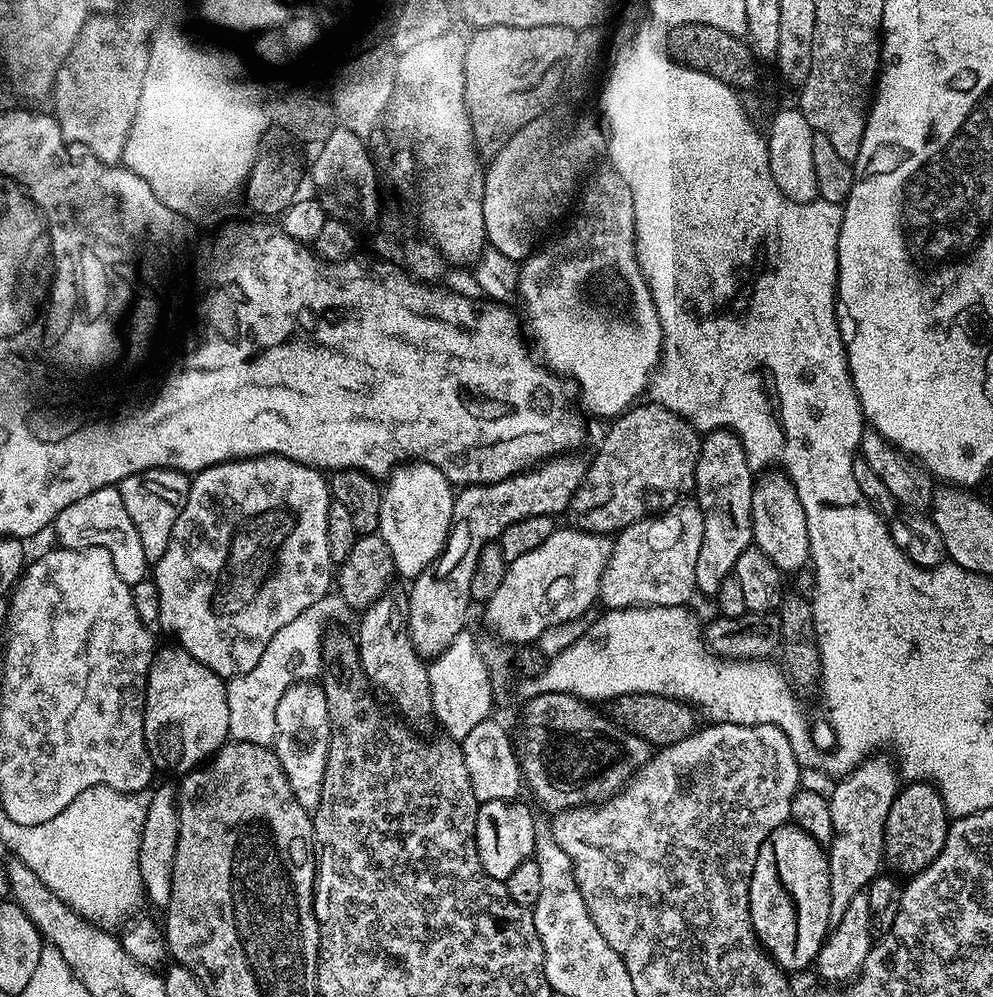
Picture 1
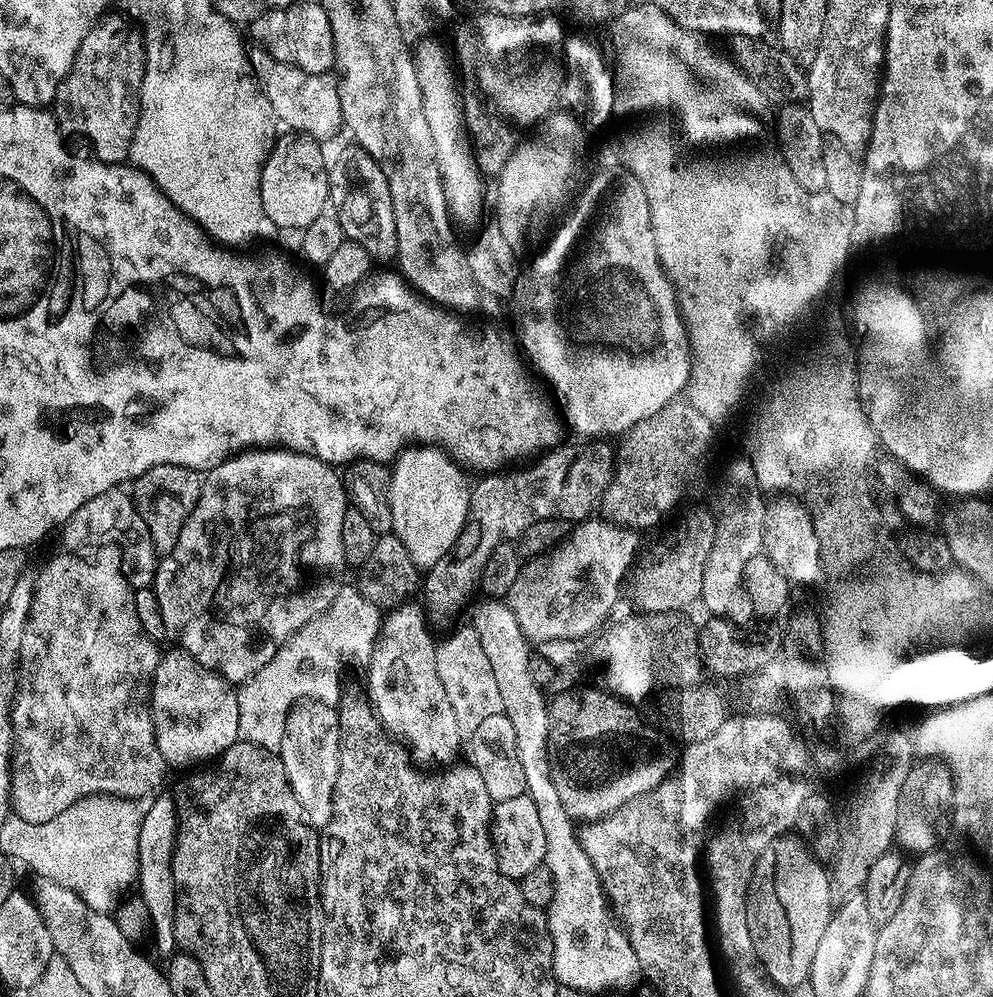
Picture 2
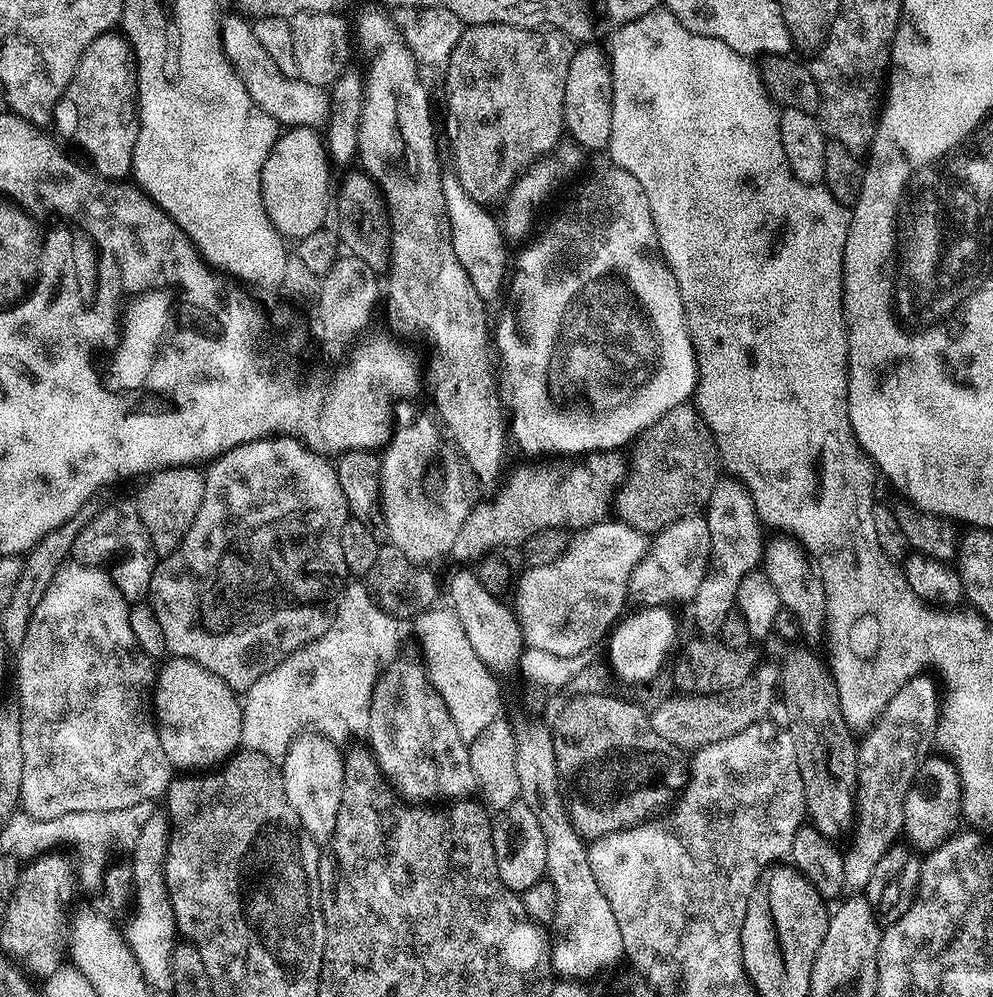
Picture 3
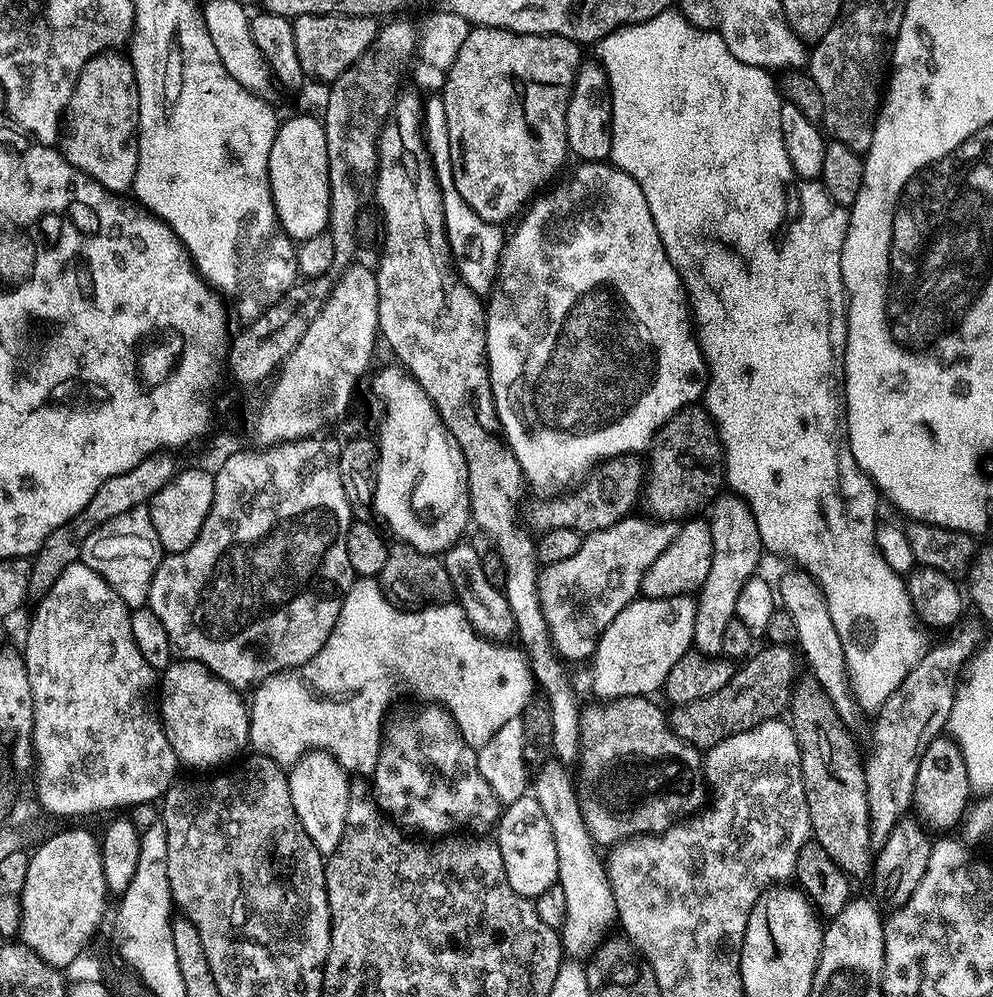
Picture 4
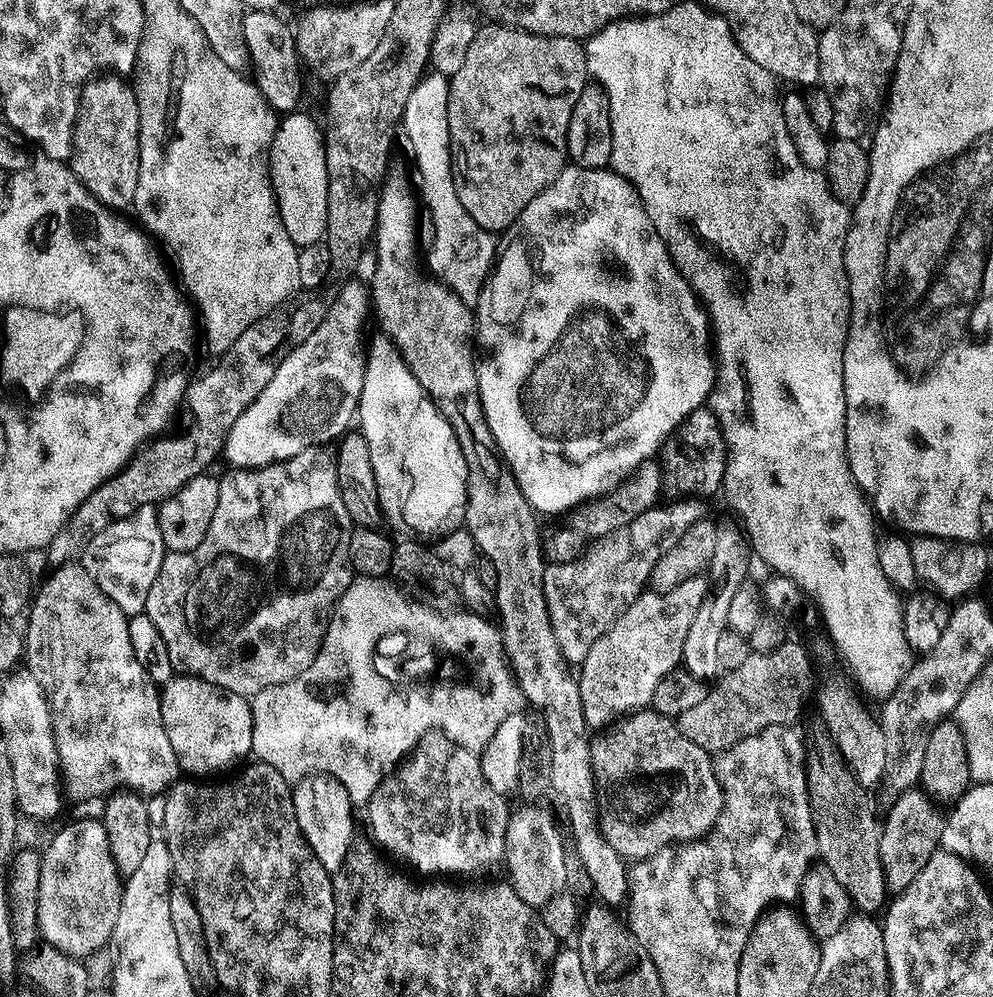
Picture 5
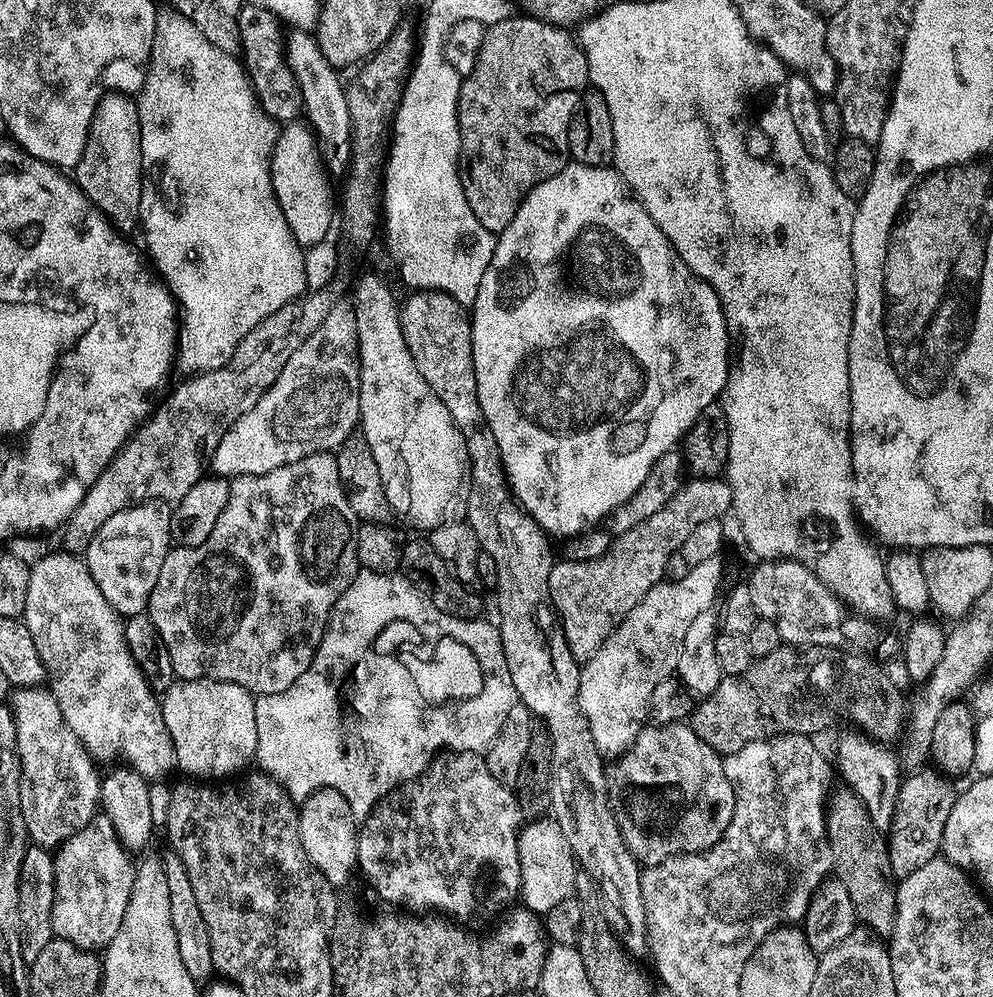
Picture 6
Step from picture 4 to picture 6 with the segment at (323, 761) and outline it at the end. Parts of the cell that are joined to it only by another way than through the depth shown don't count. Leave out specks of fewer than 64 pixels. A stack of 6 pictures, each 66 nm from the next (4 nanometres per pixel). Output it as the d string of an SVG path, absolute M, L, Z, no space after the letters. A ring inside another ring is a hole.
M317 788L305 797L298 811L300 813L300 841L310 862L333 886L346 883L356 868L358 835L358 824L346 797L337 788Z

